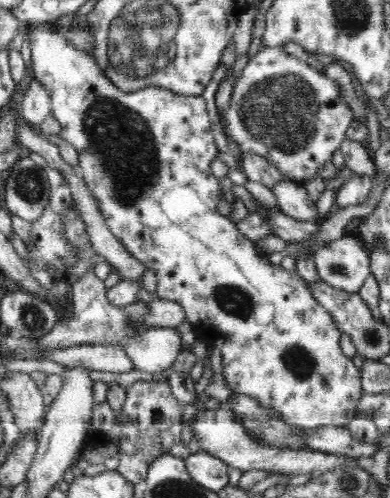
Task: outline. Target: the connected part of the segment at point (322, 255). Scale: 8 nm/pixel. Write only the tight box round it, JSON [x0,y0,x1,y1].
[313,235,371,293]

